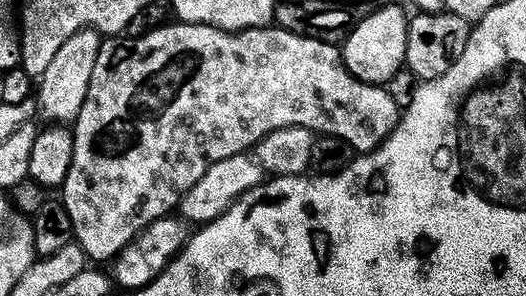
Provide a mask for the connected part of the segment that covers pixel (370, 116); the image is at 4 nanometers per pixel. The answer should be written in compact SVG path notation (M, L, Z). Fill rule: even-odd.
M176 20L174 23L160 25L158 29L151 29L140 37L108 36L100 40L97 63L93 63L93 75L89 75L89 91L85 91L85 103L81 103L81 111L73 122L73 163L69 163L69 175L65 175L61 186L61 200L69 215L74 244L82 247L92 262L110 263L138 233L149 227L149 223L178 210L179 200L183 198L185 191L189 191L189 187L193 187L193 183L197 183L197 179L201 179L201 175L205 175L205 171L209 171L209 167L213 167L217 159L229 159L229 155L254 150L262 137L281 127L305 127L316 135L341 139L356 154L368 153L390 135L393 127L397 127L400 112L400 105L393 103L387 88L383 85L370 85L347 70L338 44L297 35L288 29L264 27L230 33L217 27Z

